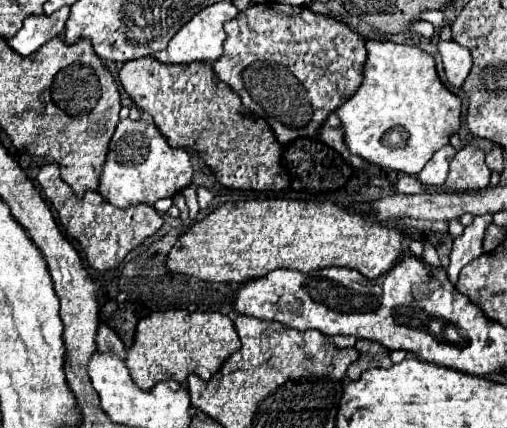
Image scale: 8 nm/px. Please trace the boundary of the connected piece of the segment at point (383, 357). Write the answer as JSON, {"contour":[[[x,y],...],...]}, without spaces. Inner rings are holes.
{"contour":[[[357,340],[355,348],[359,350],[359,360],[355,364],[349,366],[347,370],[347,378],[349,380],[359,380],[361,374],[369,368],[389,368],[393,362],[389,358],[389,350],[379,344],[379,342],[371,342],[371,340]]]}

